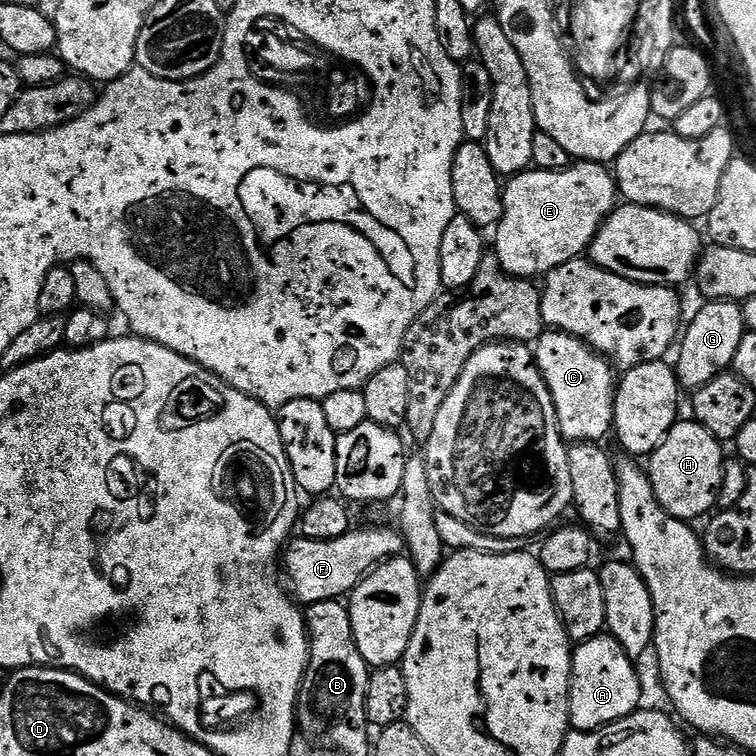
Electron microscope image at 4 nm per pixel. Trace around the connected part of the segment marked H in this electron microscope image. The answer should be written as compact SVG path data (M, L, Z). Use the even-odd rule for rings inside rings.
M681 419L668 431L668 437L647 461L646 471L663 508L674 518L696 522L699 516L707 517L717 507L716 495L720 492L726 453L710 430L697 424L695 419L687 419Z

